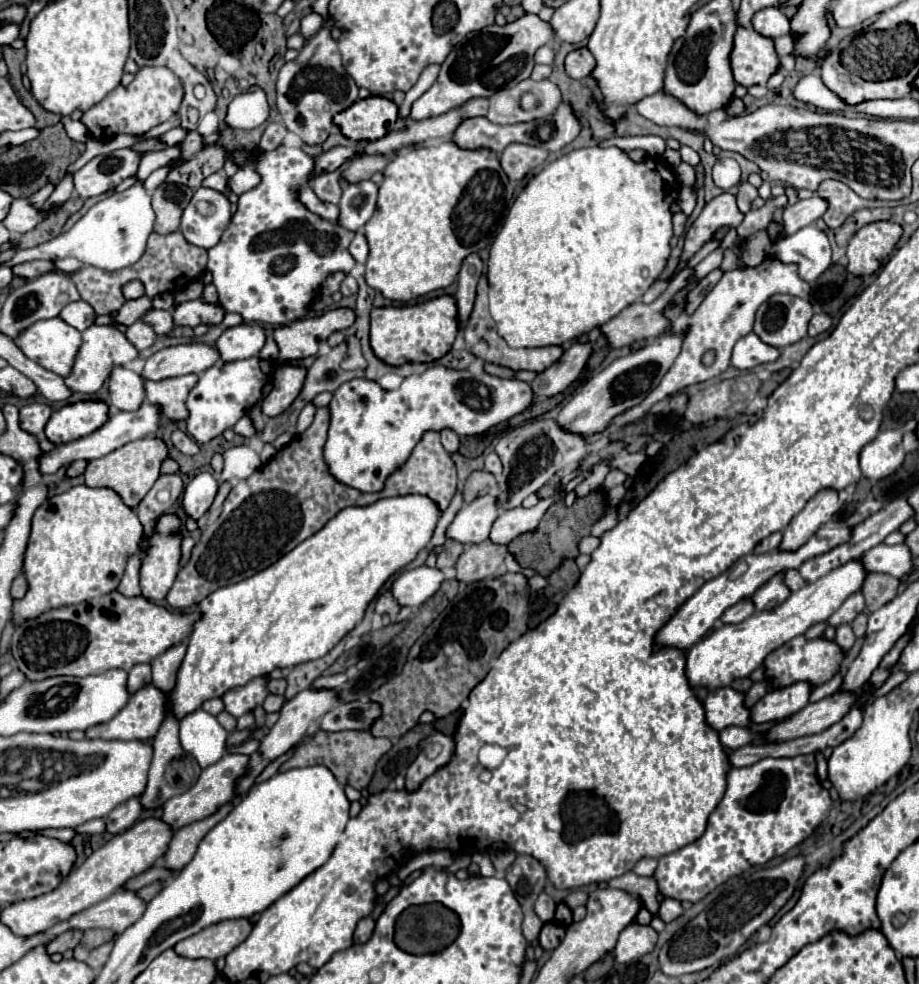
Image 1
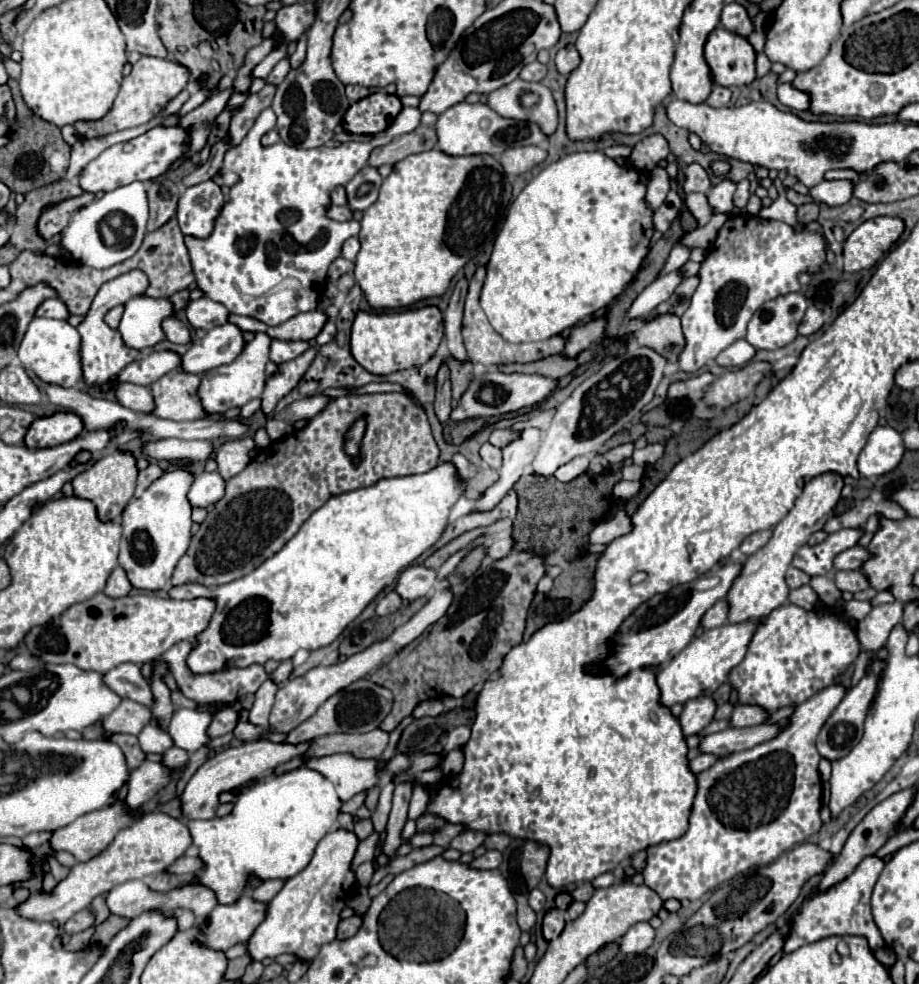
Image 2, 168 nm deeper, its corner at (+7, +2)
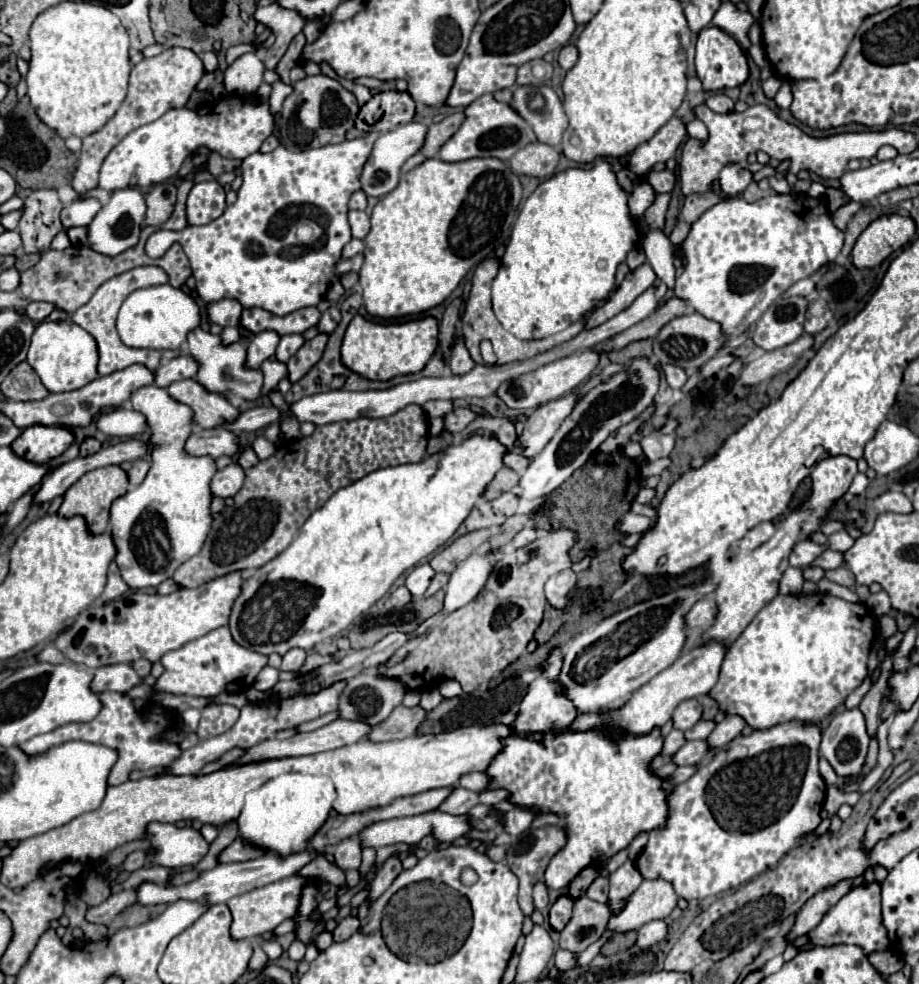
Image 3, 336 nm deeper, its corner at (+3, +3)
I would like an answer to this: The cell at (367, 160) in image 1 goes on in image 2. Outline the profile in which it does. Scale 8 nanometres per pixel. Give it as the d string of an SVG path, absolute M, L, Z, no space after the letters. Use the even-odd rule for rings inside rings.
M419 125L415 131L405 133L397 139L393 139L391 143L387 143L385 147L379 147L371 153L369 157L369 165L395 165L397 161L415 155L415 153L423 153L423 151L431 151L437 145L437 133L431 127Z

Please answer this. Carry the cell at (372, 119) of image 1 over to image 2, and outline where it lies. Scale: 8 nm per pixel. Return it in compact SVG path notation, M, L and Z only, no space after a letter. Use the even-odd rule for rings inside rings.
M371 93L369 97L353 103L343 119L343 129L357 135L373 135L385 131L401 113L403 105L397 95Z

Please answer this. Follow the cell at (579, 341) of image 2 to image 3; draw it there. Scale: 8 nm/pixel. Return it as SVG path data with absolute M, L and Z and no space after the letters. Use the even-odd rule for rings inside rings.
M643 264L643 266L639 266L637 270L629 272L629 274L625 276L625 280L619 284L619 290L617 290L603 306L595 308L595 310L587 316L587 320L585 320L585 330L597 328L597 324L603 324L605 320L613 318L615 314L619 314L621 310L625 310L627 306L631 306L631 302L633 302L639 294L643 294L643 292L655 282L655 278L657 278L657 276L655 276L655 272L653 272L653 268L651 268L649 264Z

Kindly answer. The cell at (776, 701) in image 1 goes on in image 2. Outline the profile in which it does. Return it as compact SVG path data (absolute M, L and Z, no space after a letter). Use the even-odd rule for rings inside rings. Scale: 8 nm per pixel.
M735 705L731 717L729 717L729 725L731 727L753 727L765 721L769 713L765 713L763 709L757 709L755 705Z

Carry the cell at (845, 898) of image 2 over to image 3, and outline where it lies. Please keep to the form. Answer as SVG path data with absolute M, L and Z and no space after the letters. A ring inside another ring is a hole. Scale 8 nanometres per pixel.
M867 882L851 888L813 928L807 936L811 944L815 946L833 946L833 944L855 944L863 948L867 954L877 952L877 950L887 950L889 948L889 938L885 932L885 926L881 922L881 886L879 882Z

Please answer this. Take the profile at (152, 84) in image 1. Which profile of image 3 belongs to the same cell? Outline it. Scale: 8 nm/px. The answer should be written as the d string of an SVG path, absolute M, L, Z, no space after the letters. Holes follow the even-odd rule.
M169 48L163 54L155 58L143 58L137 66L133 66L131 78L129 78L129 92L121 108L117 110L117 114L101 130L83 138L83 150L81 150L81 156L73 174L73 182L71 182L73 188L81 194L95 188L101 162L111 152L111 148L119 144L135 128L155 122L157 118L161 118L165 112L173 108L183 108L191 92L195 90L197 82L201 80L201 76L203 76L201 58L187 48Z

